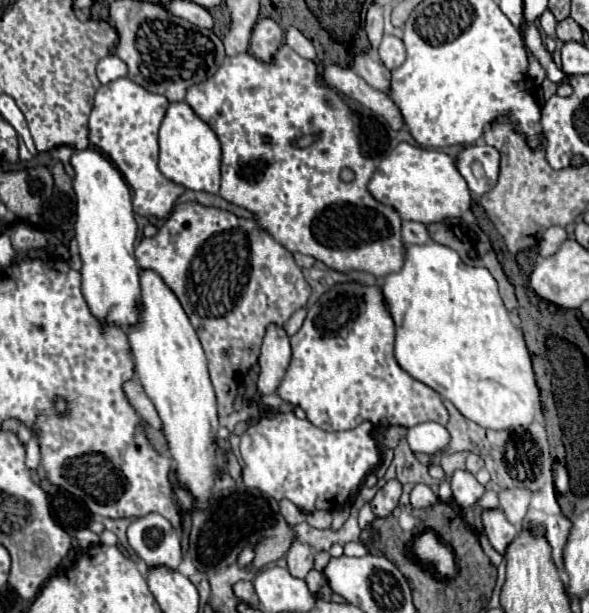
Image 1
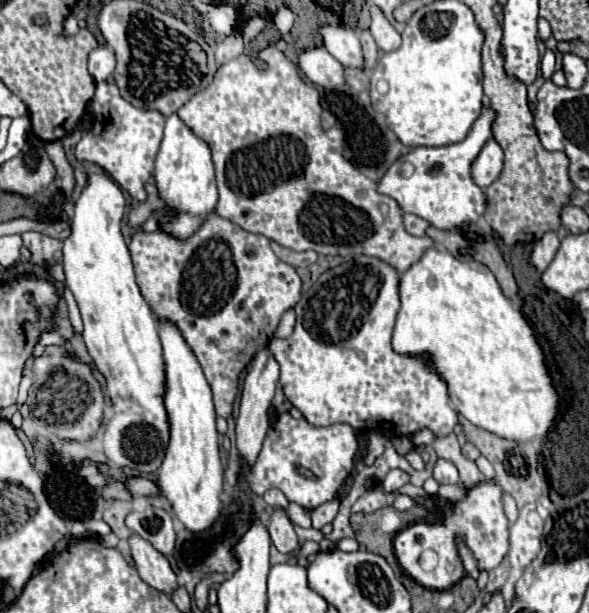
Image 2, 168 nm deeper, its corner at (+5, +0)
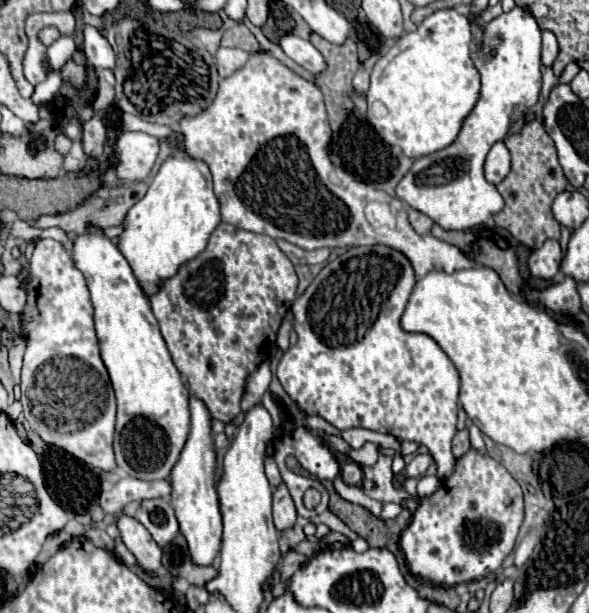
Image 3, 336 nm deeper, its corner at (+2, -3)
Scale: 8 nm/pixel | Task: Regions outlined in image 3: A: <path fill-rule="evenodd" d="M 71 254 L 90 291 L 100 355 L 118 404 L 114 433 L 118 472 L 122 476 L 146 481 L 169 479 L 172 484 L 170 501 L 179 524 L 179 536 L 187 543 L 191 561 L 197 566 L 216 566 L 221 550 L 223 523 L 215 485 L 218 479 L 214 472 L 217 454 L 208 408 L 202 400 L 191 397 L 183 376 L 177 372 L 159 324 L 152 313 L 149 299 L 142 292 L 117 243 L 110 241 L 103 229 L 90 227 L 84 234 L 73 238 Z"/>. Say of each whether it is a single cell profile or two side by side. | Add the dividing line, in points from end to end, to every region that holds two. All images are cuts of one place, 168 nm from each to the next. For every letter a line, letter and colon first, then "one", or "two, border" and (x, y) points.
A: two, border (190, 396), (188, 403), (190, 415), (188, 435), (177, 461), (171, 469), (169, 478)

